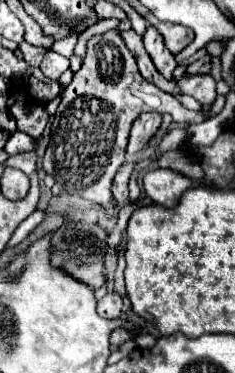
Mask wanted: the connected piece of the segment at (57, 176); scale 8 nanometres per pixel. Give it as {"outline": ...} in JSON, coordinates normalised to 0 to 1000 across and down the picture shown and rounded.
{"outline":[[[460,80],[443,91],[409,91],[374,107],[366,118],[366,150],[349,161],[349,182],[306,204],[306,220],[264,241],[264,273],[230,306],[221,327],[221,354],[213,354],[213,381],[196,397],[196,413],[179,424],[179,450],[196,466],[230,472],[230,483],[289,515],[289,520],[332,520],[366,536],[434,547],[451,563],[460,552],[485,552],[494,542],[477,536],[477,483],[502,450],[528,434],[528,408],[536,408],[536,381],[545,381],[545,354],[562,327],[587,316],[604,300],[715,300],[740,327],[796,332],[843,332],[877,322],[864,300],[791,295],[757,268],[740,268],[723,252],[672,241],[655,225],[621,220],[579,177],[570,150],[545,139],[528,107],[494,80]]]}

